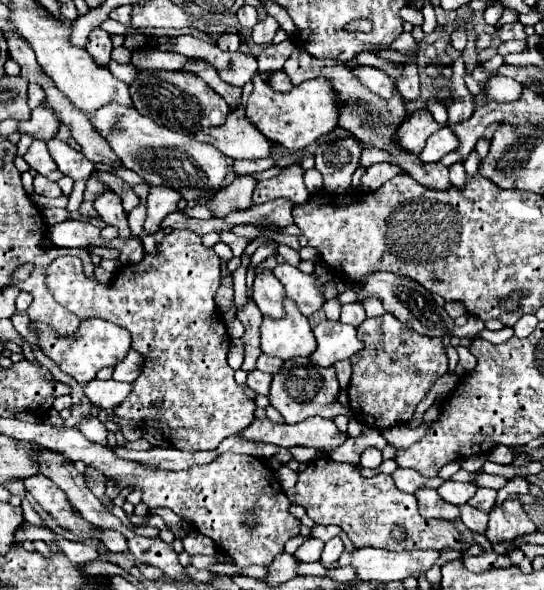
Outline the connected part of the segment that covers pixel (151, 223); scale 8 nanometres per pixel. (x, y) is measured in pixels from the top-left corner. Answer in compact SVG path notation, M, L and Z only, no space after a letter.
M152 186L148 194L148 218L144 222L146 234L156 234L160 230L162 220L176 210L176 204L180 200L178 192L172 192L166 186Z

